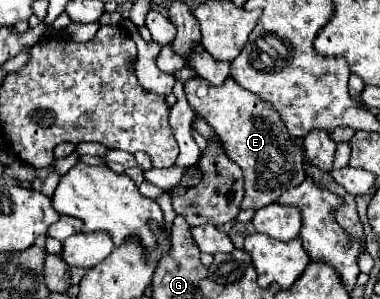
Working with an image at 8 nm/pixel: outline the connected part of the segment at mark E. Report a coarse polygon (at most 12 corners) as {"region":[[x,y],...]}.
{"region":[[229,77],[187,79],[191,109],[243,169],[241,209],[305,179],[271,103]]}

